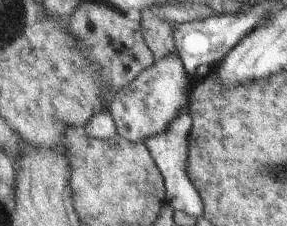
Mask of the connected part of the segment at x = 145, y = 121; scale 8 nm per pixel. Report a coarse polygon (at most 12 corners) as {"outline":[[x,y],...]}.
{"outline":[[177,50],[119,89],[118,134],[164,131],[192,88]]}

